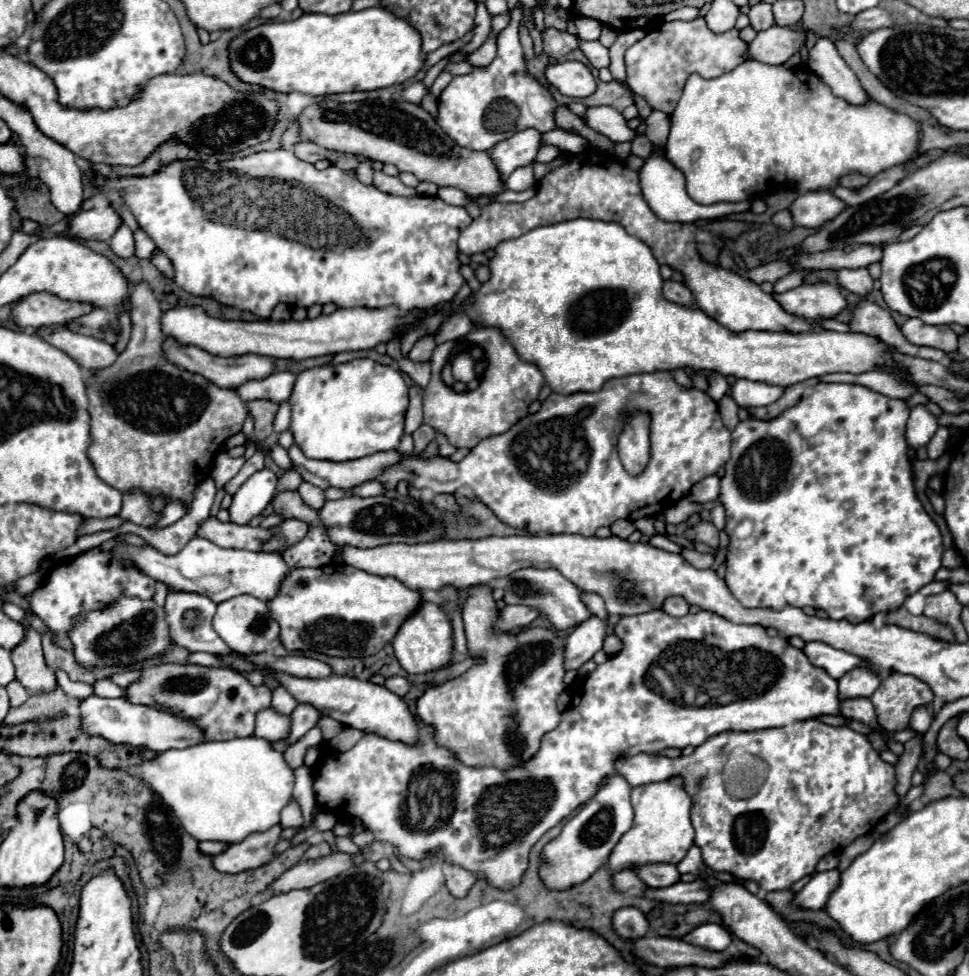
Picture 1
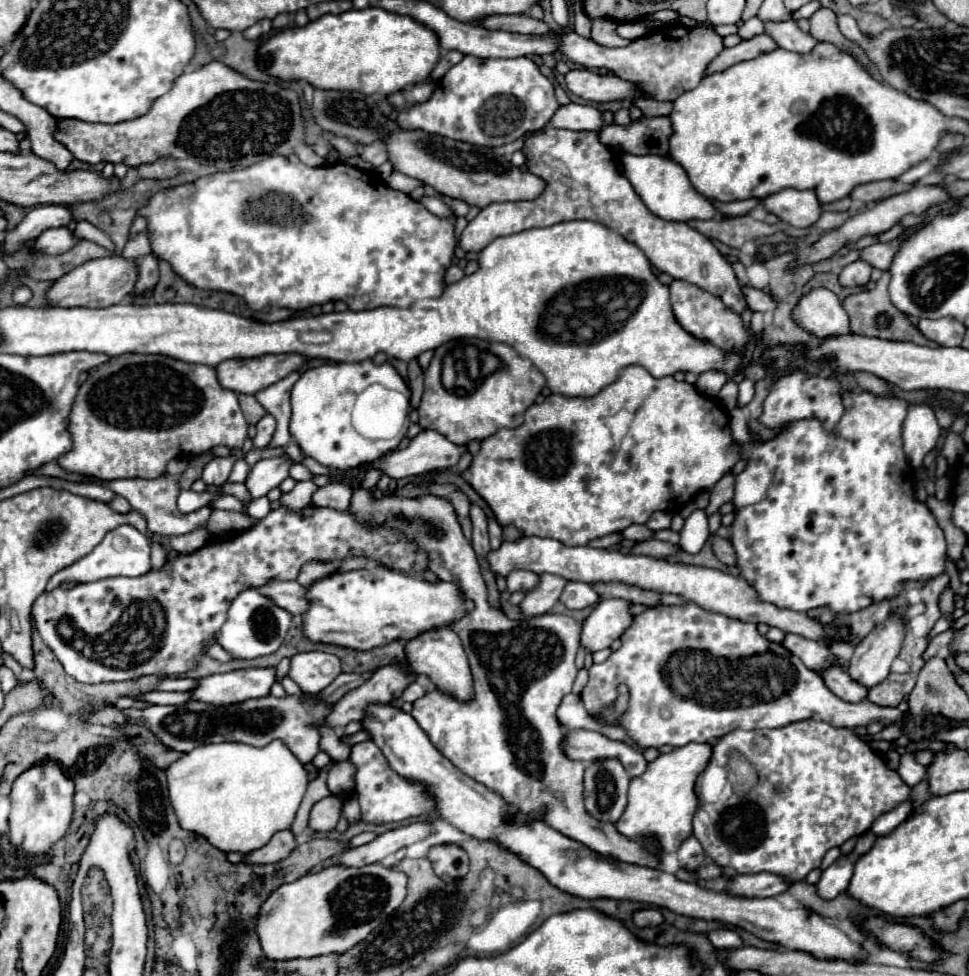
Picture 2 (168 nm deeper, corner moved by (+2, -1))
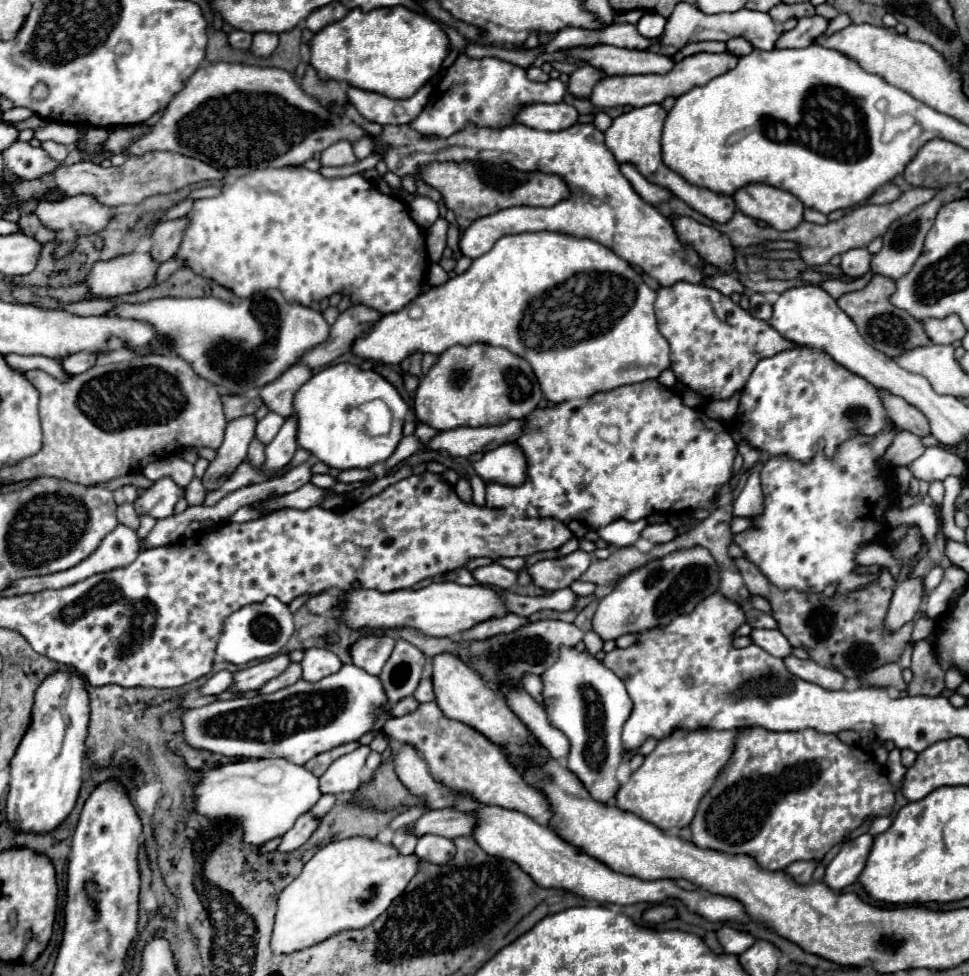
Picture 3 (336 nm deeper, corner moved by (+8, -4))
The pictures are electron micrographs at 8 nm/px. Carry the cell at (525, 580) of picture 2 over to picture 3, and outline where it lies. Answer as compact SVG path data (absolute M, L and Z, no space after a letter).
M490 563L490 565L474 569L472 577L480 585L494 585L494 587L500 587L500 589L510 589L510 587L516 585L518 573L506 569L506 567L498 565L498 563Z

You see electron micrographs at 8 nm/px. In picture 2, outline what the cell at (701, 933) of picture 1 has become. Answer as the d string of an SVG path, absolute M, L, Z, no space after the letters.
M718 928L718 930L708 932L708 940L716 950L732 950L732 948L742 946L740 936L730 928Z

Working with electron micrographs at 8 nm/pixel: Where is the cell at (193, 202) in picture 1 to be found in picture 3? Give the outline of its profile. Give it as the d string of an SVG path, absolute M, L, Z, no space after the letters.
M266 167L266 169L258 169L258 171L252 171L244 177L238 177L230 185L224 185L222 193L218 197L198 199L194 203L192 211L188 213L188 219L190 219L190 227L184 233L182 245L180 245L176 255L180 259L184 259L186 265L194 273L200 273L202 277L212 277L220 285L228 287L236 297L250 297L258 291L278 289L278 291L284 293L284 297L288 301L312 305L312 303L320 303L324 297L330 297L336 291L342 291L344 295L348 295L348 293L352 295L352 303L364 303L364 305L374 307L382 313L394 313L394 311L400 311L404 305L408 305L412 299L416 299L420 295L420 285L426 279L426 271L428 271L424 231L412 221L404 203L398 197L380 193L376 189L376 185L372 181L366 181L362 175L350 175L350 177L342 177L342 179L326 179L320 173L308 171L304 167L282 167L282 169Z

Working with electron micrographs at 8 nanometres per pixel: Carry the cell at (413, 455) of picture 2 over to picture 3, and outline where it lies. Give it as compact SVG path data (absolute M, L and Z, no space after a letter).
M524 419L522 421L506 421L504 425L492 425L492 427L450 429L450 431L442 431L440 435L436 435L426 445L426 449L432 449L432 451L444 449L454 457L486 453L508 441L516 441L522 433L522 427L524 427Z

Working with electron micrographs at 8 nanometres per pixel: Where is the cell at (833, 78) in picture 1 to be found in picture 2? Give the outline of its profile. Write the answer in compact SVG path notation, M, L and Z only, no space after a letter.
M794 20L790 22L766 22L766 32L776 40L776 44L784 50L796 54L810 54L818 44L814 36L802 32Z

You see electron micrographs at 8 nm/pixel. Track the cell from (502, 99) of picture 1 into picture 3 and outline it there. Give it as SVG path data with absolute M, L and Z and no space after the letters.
M458 55L444 79L434 87L424 111L410 123L410 127L424 135L438 137L450 137L466 123L474 123L478 127L506 127L516 123L518 107L528 103L560 103L564 93L566 87L560 79L536 83L526 77L522 67L500 61L496 57L470 59L466 55Z

